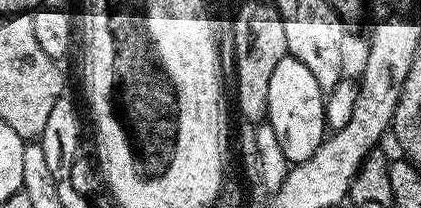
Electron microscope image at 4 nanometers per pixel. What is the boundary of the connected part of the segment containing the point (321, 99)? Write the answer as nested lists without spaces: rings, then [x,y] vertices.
[[[291,54],[279,61],[267,92],[267,121],[271,129],[275,129],[275,137],[290,164],[307,161],[327,137],[325,97],[326,92],[321,90],[319,81],[315,81],[311,69],[307,69],[303,61]]]

